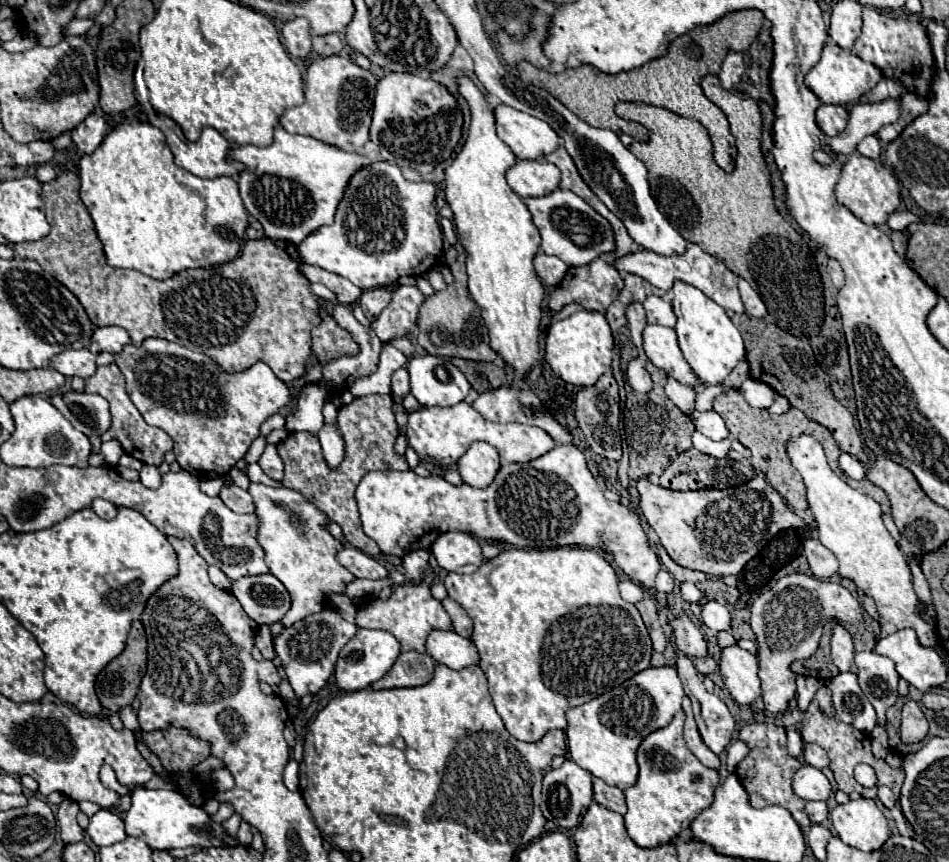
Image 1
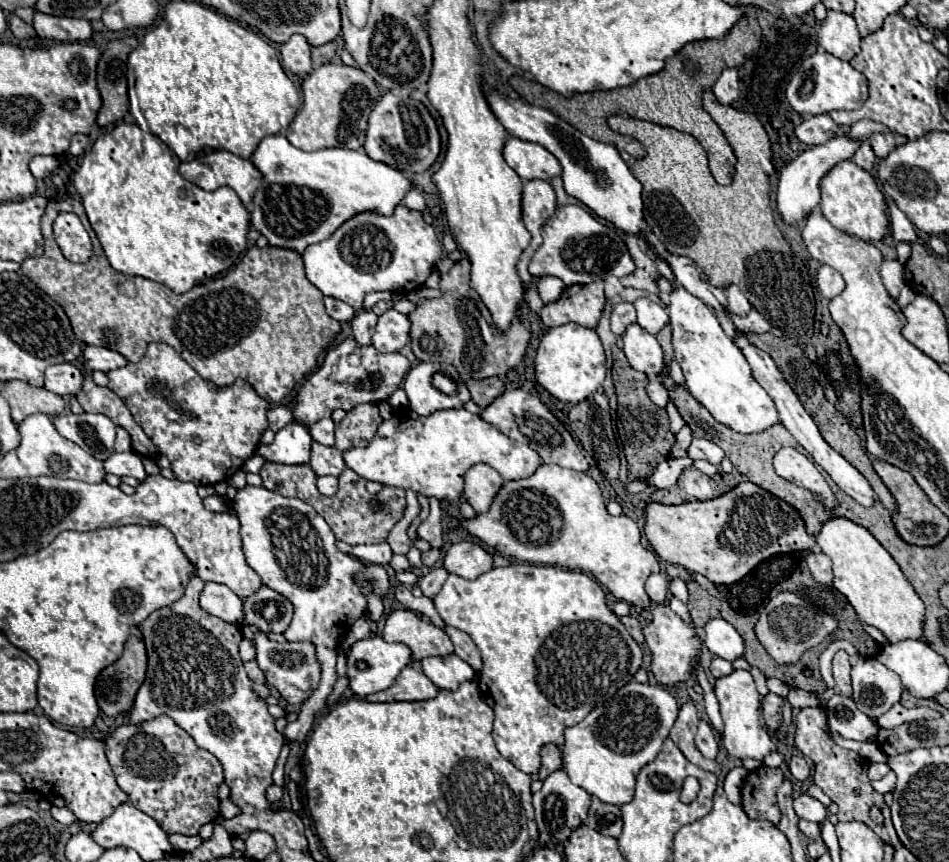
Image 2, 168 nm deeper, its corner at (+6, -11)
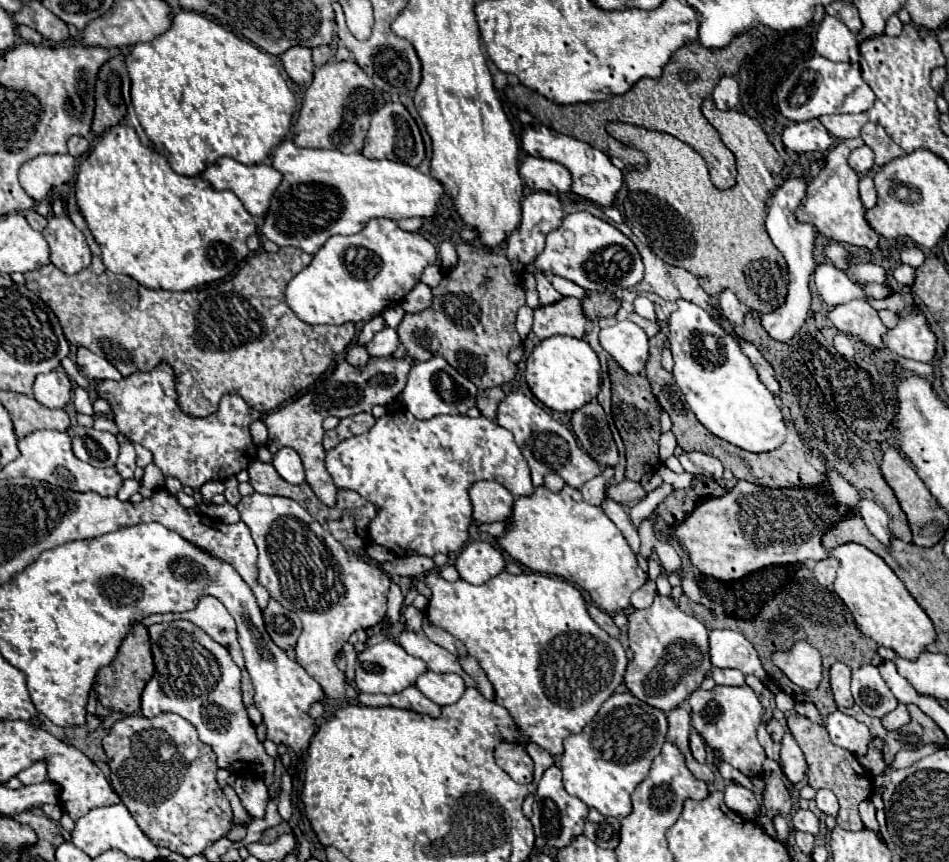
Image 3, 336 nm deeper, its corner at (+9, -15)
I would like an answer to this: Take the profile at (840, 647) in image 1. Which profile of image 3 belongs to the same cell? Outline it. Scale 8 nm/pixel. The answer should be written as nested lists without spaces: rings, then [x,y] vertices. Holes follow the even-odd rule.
[[[842,662],[832,664],[830,686],[832,686],[832,694],[834,694],[834,700],[840,710],[850,708],[854,704],[852,694],[850,694],[850,668],[846,664],[842,664]]]

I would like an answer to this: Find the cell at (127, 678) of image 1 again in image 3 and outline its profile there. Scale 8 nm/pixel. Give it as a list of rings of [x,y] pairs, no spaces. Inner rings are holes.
[[[136,624],[130,634],[124,638],[116,660],[110,666],[104,666],[94,680],[94,692],[96,700],[114,712],[122,714],[138,714],[140,710],[140,694],[146,686],[146,680],[152,678],[154,664],[152,664],[152,652],[150,652],[150,640],[148,640],[148,630],[142,624]]]

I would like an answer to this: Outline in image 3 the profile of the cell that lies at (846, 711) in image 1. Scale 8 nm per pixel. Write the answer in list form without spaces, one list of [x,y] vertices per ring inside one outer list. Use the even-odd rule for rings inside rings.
[[[836,710],[826,718],[826,730],[830,734],[830,740],[836,746],[842,746],[846,750],[850,750],[854,756],[864,756],[868,750],[868,742],[870,742],[870,732],[868,728],[858,722],[856,718]]]

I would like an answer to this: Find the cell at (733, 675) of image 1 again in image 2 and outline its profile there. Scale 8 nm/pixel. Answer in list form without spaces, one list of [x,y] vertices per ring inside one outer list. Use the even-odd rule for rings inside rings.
[[[735,670],[731,676],[723,676],[715,682],[715,696],[719,700],[721,716],[725,722],[725,738],[723,746],[729,752],[729,756],[737,760],[763,760],[775,746],[775,742],[769,738],[767,730],[759,724],[759,708],[761,708],[761,696],[755,688],[755,682],[749,672],[745,670]]]

